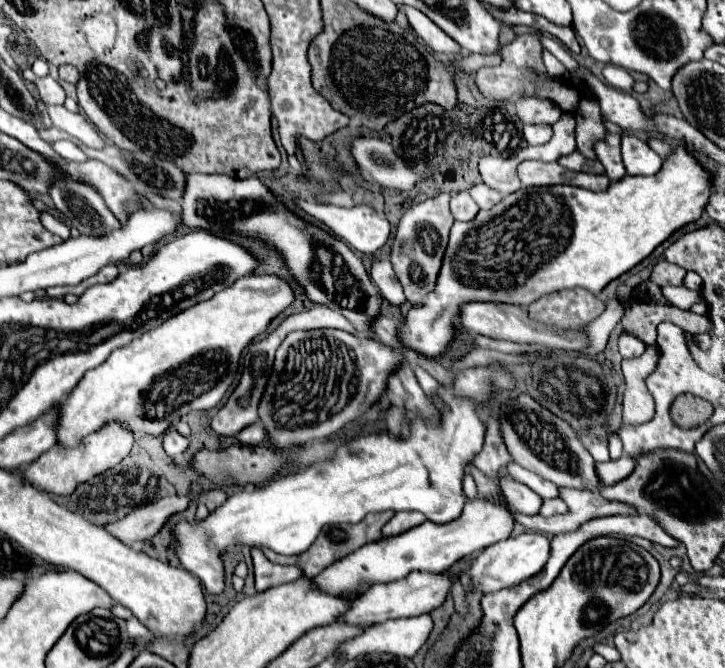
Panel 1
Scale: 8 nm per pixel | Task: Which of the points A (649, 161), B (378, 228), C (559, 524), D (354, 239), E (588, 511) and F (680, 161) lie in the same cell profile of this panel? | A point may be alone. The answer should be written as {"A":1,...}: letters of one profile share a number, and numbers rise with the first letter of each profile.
{"A":1,"B":2,"C":3,"D":2,"E":3,"F":4}

